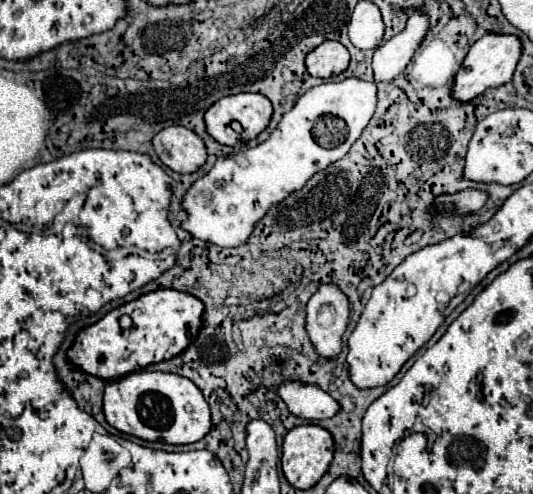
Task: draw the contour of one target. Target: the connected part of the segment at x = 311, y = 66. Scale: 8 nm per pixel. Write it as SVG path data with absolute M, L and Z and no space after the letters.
M327 40L307 54L305 66L315 78L333 78L349 66L349 52L343 44Z

